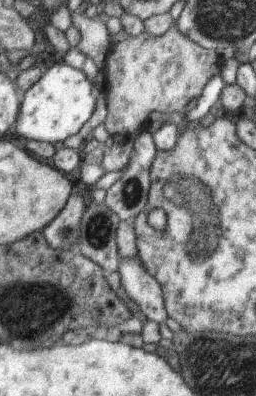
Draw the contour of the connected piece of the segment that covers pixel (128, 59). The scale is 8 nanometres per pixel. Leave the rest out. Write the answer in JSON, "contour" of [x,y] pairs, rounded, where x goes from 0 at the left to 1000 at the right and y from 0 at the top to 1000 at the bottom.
{"contour":[[[684,58],[641,88],[598,91],[566,78],[539,93],[496,93],[441,114],[414,141],[402,172],[418,237],[418,301],[406,313],[418,333],[430,343],[477,338],[480,346],[523,348],[574,321],[590,285],[660,290],[723,283],[742,253],[781,247],[805,210],[863,184],[867,159],[871,149],[840,129],[801,126],[711,88]]]}

